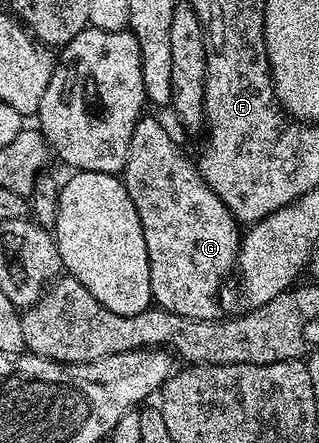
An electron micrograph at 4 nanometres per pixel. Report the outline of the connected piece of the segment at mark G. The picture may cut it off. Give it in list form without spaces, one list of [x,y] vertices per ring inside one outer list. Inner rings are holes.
[[[149,114],[141,115],[140,120],[134,126],[134,134],[130,142],[130,154],[126,158],[126,166],[122,173],[122,179],[126,190],[130,194],[130,202],[134,202],[134,206],[138,210],[138,218],[142,222],[142,234],[146,234],[146,254],[150,258],[150,290],[152,291],[152,299],[159,307],[165,308],[167,312],[178,314],[182,318],[190,318],[191,320],[215,320],[221,315],[220,312],[220,287],[224,284],[224,279],[228,276],[228,271],[236,268],[236,255],[240,252],[240,242],[242,239],[241,229],[238,227],[238,221],[230,214],[230,210],[222,202],[222,198],[218,198],[218,194],[214,194],[214,190],[210,190],[210,186],[206,186],[206,182],[200,177],[199,167],[180,149],[180,144]]]

